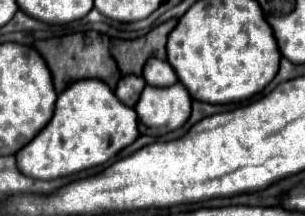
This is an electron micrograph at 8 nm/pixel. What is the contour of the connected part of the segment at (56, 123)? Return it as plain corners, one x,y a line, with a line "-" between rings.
83,79
73,85
69,85
57,99
55,113
51,121
33,137
31,143
27,143
23,149
17,151
17,167
23,175
33,179
57,179
71,173
79,173
89,167
97,167
107,163
111,157
115,157
123,147
131,145
139,137
137,129
137,113
131,107
125,107
105,83
99,79

